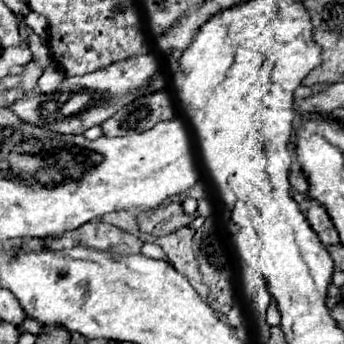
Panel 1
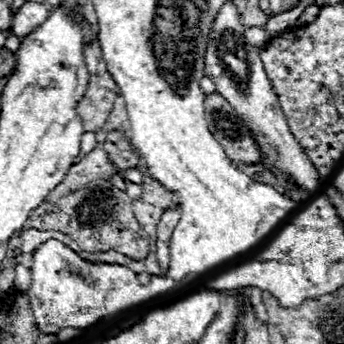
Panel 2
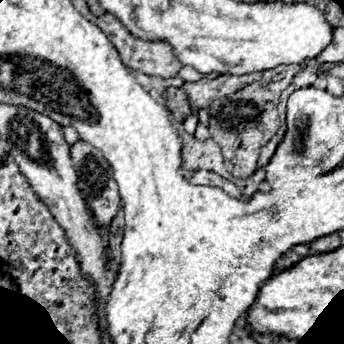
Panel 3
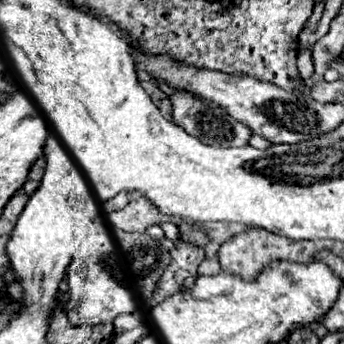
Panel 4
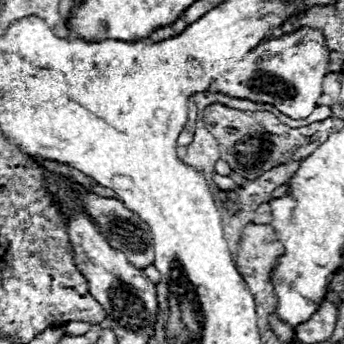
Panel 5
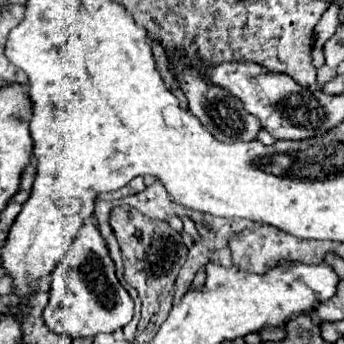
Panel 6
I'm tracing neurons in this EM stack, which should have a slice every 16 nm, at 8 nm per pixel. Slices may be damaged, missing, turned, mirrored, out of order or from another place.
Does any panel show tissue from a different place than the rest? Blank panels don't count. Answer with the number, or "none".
none

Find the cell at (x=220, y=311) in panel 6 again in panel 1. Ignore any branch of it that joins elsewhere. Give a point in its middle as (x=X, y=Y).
(x=136, y=299)

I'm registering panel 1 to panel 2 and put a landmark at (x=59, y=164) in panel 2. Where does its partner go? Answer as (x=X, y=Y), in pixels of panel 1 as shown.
(x=172, y=281)

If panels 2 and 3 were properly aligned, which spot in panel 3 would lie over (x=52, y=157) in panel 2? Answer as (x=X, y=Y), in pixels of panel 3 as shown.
(x=225, y=56)

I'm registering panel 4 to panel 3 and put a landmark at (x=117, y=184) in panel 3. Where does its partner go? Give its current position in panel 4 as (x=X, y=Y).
(x=190, y=135)

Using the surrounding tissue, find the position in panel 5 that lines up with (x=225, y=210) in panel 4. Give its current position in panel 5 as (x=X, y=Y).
(x=214, y=238)

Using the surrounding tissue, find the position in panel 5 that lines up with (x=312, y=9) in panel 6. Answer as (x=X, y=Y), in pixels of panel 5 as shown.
(x=29, y=326)

